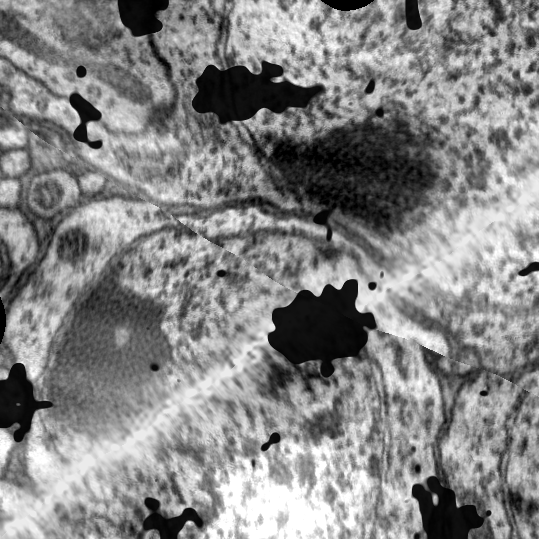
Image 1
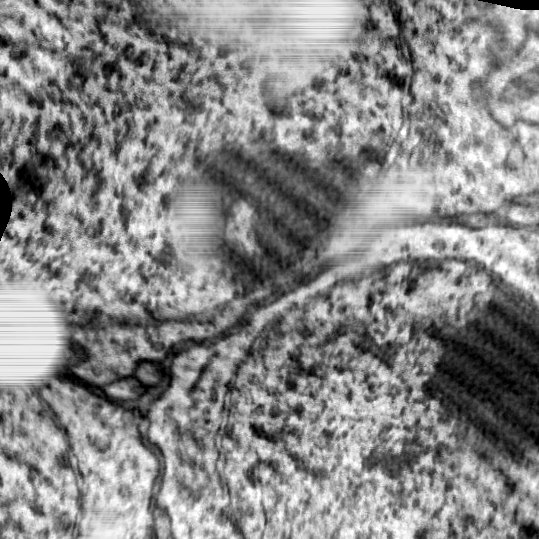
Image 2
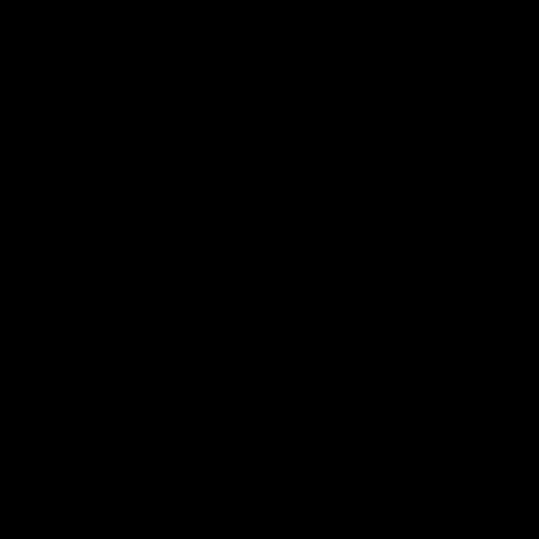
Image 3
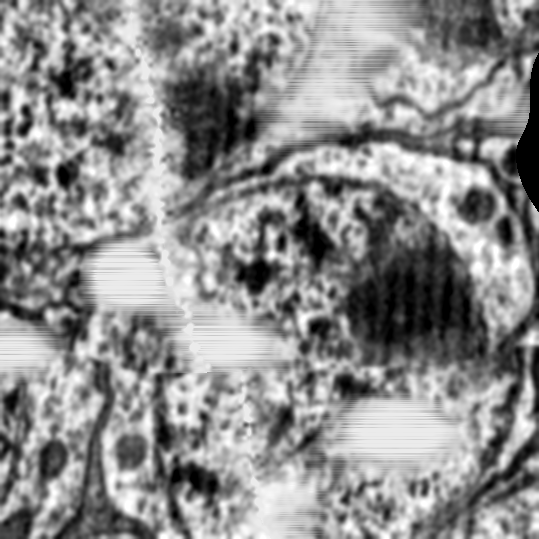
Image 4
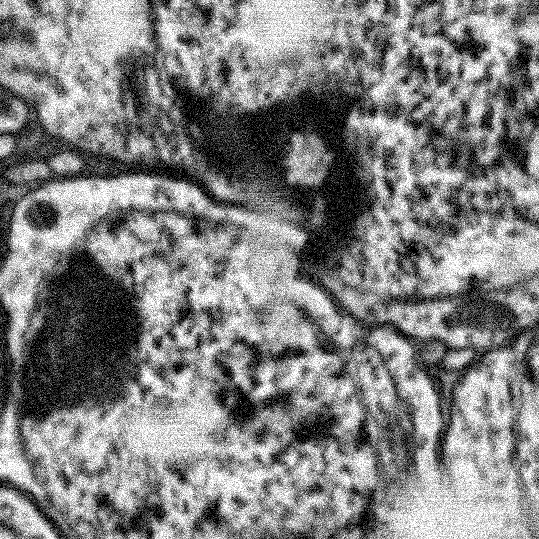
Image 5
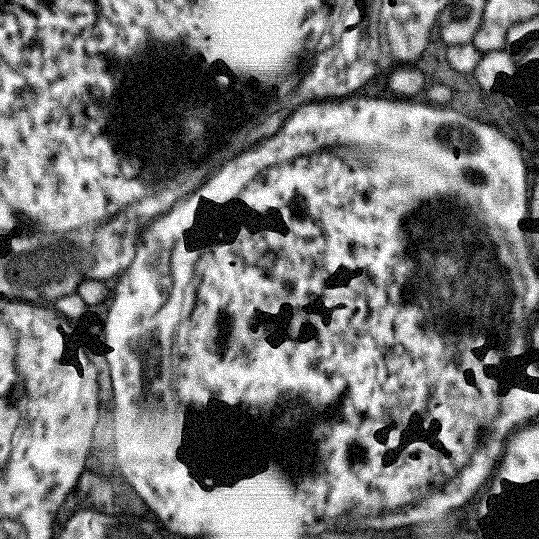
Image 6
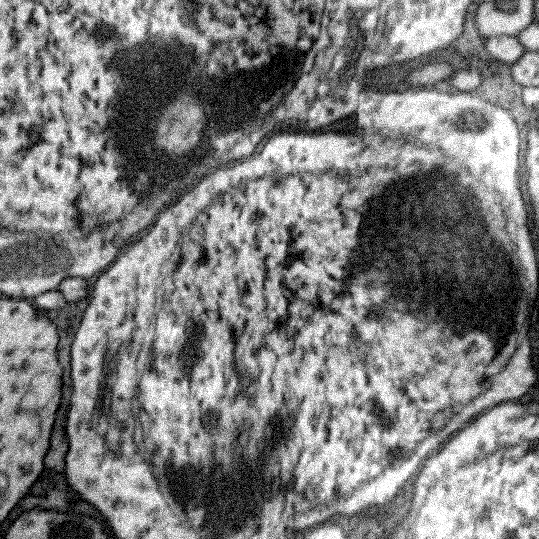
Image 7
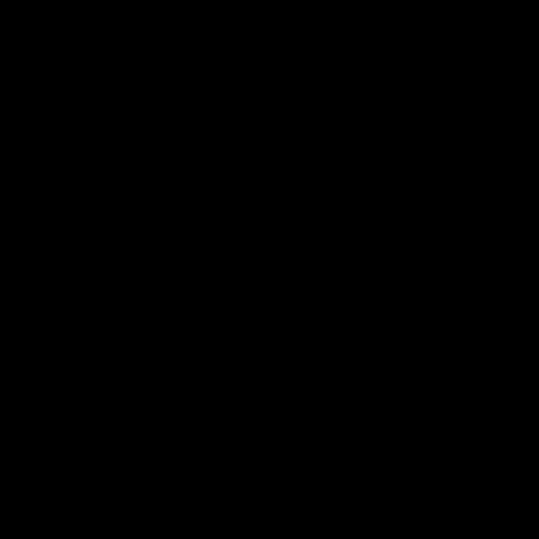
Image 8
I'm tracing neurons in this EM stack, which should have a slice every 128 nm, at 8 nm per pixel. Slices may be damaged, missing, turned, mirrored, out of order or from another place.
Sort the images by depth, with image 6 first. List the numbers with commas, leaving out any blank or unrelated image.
6, 7, 5, 2, 1, 4

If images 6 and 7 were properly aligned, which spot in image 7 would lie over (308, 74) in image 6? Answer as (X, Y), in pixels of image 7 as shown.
(279, 100)

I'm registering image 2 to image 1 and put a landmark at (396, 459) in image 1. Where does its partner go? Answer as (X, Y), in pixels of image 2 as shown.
(210, 465)

